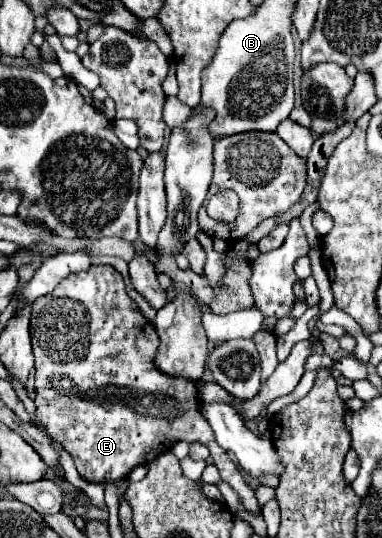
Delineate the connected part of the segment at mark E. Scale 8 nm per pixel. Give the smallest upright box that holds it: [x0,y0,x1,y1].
[31,266,261,514]

